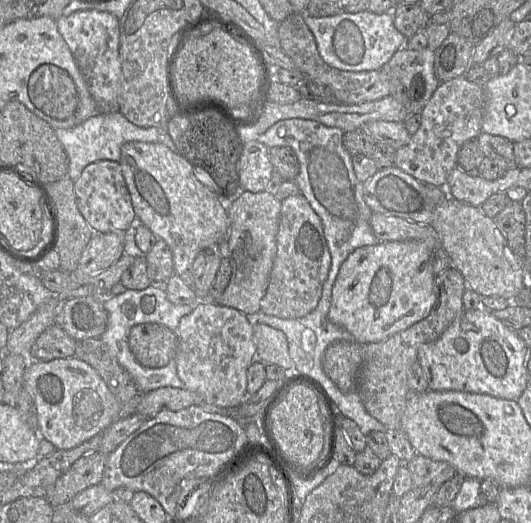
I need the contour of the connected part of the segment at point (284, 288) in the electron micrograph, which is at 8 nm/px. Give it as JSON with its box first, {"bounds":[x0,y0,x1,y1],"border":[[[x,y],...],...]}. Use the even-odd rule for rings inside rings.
{"bounds":[260,193,331,319],"border":[[[301,193],[281,201],[276,244],[276,255],[265,295],[260,301],[260,310],[283,319],[302,318],[319,302],[331,266],[331,254],[322,221]]]}

